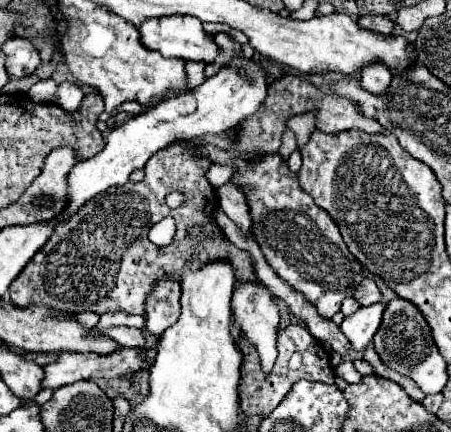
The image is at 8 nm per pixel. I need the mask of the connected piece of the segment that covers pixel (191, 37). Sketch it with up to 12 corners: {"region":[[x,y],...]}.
{"region":[[195,16],[145,18],[141,42],[165,58],[217,58]]}

